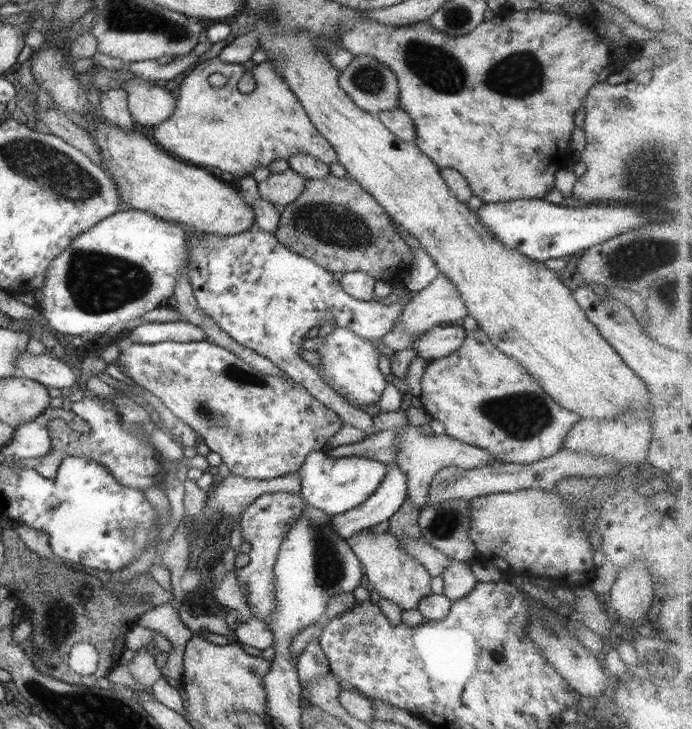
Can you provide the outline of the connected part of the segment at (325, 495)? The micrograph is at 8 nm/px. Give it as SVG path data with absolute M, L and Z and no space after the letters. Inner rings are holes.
M315 450L301 464L300 495L310 506L333 517L360 506L372 496L382 484L388 468L387 464L373 458L364 458L360 455L333 457L324 450Z

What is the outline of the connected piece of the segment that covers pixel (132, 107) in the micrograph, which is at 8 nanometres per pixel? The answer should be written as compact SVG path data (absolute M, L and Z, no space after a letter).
M134 76L120 87L128 93L128 108L140 129L149 130L164 122L177 106L177 100L162 83L145 81Z

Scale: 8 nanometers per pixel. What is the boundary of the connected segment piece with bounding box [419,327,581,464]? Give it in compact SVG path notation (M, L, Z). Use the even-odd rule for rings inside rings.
M479 327L472 332L466 331L463 343L447 357L428 361L421 378L422 407L434 420L442 422L446 435L485 450L500 463L530 464L562 449L568 432L581 420L578 414L562 408L520 363L497 350Z

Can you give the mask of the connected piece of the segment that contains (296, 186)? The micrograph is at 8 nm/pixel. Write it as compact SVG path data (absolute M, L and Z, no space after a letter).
M289 168L281 173L271 173L266 180L259 182L258 188L264 200L281 209L298 198L306 181L306 178Z

